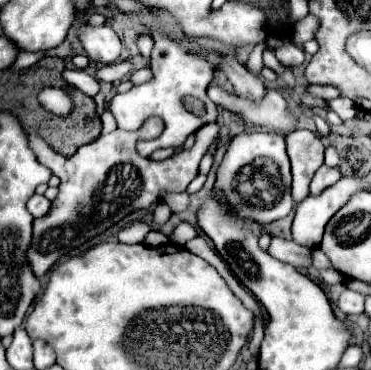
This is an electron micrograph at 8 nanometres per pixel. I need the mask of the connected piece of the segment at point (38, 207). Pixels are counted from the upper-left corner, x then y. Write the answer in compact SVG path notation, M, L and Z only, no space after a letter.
M39 194L31 196L31 198L29 198L29 202L27 202L27 210L29 210L35 218L45 216L45 214L47 214L47 210L49 210L49 206L51 206L51 202L49 202L45 196L39 196Z

